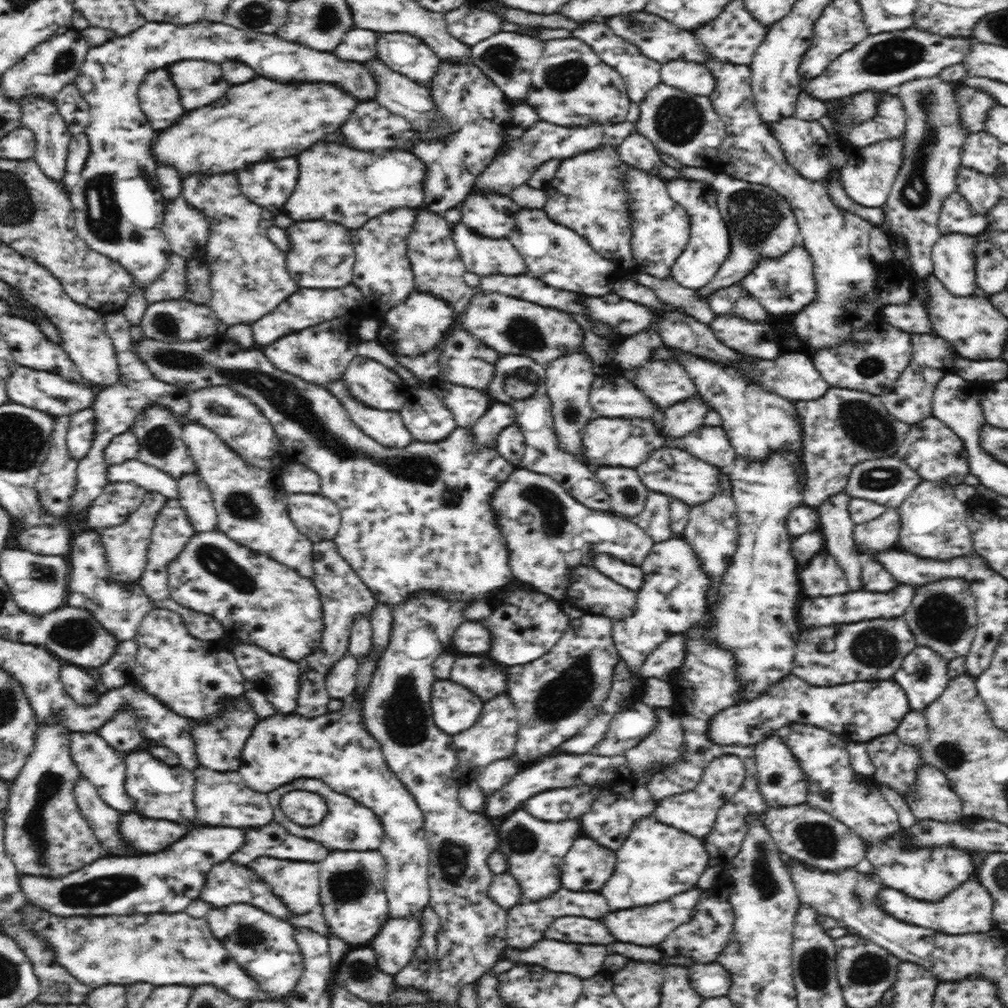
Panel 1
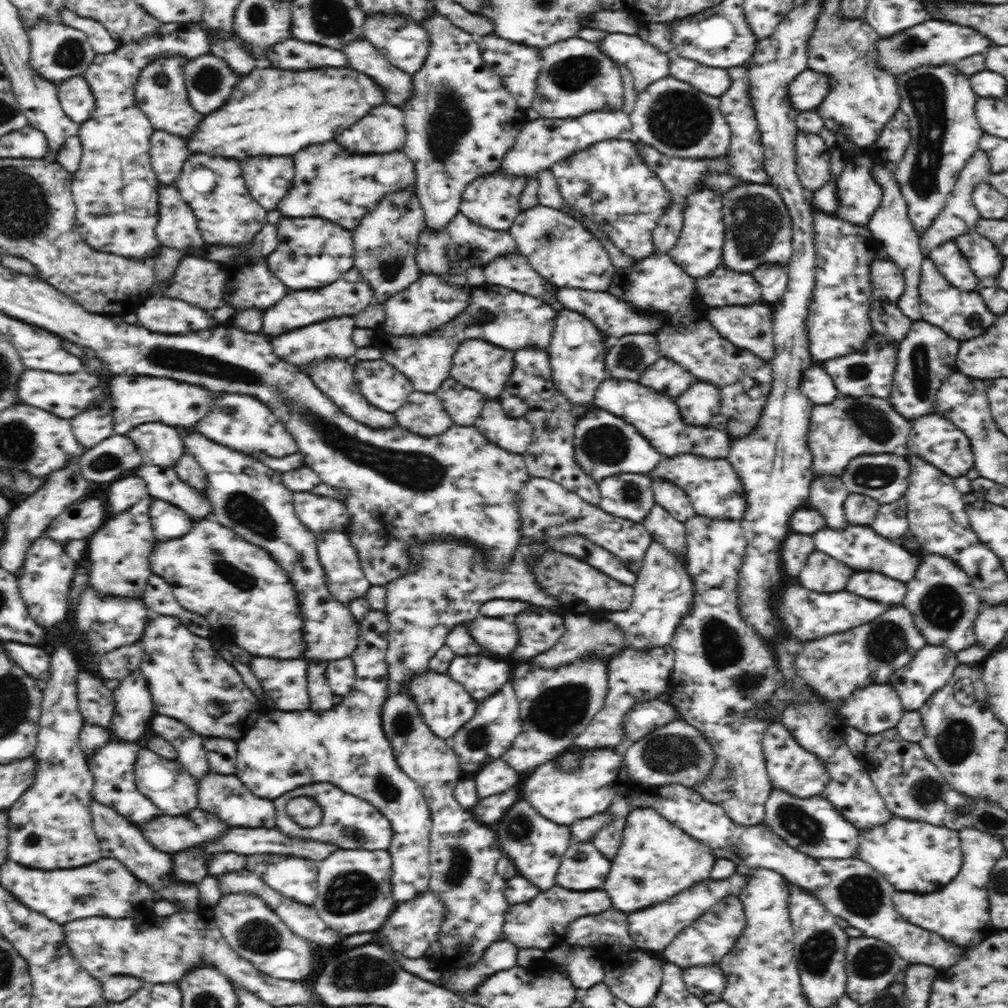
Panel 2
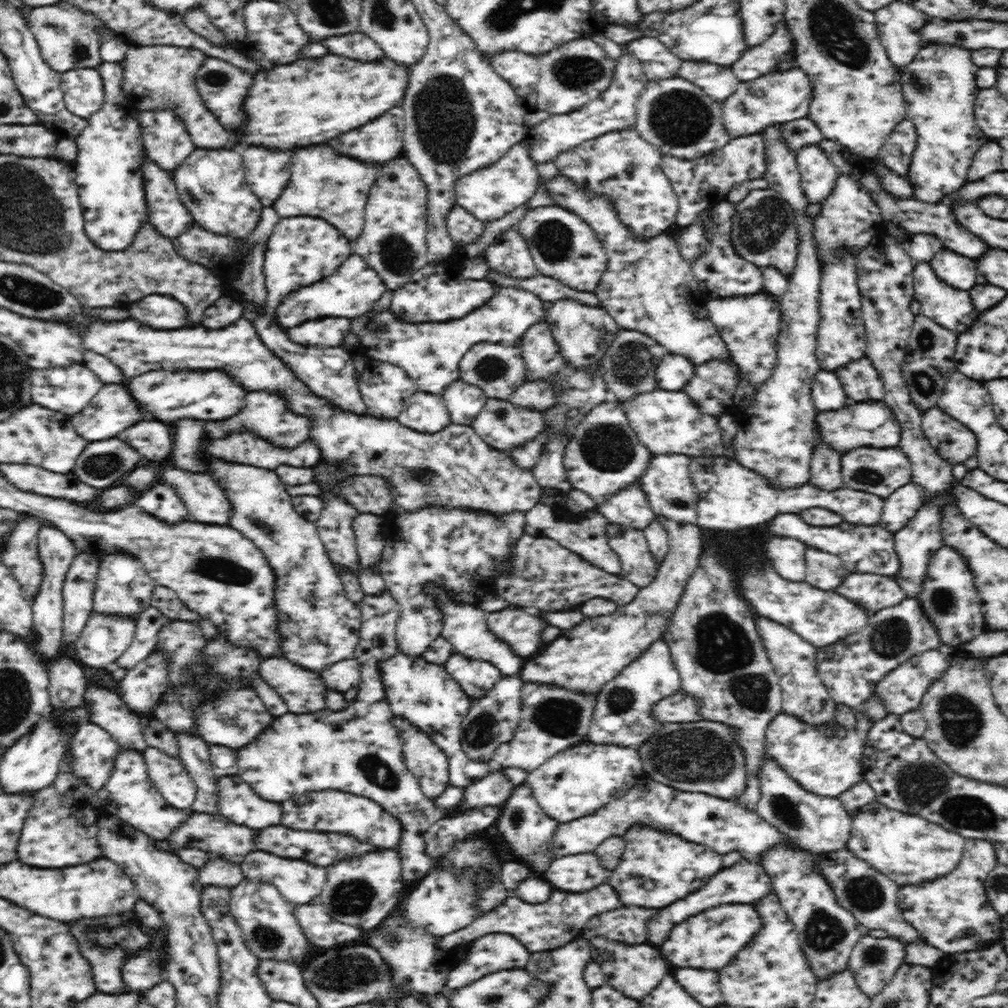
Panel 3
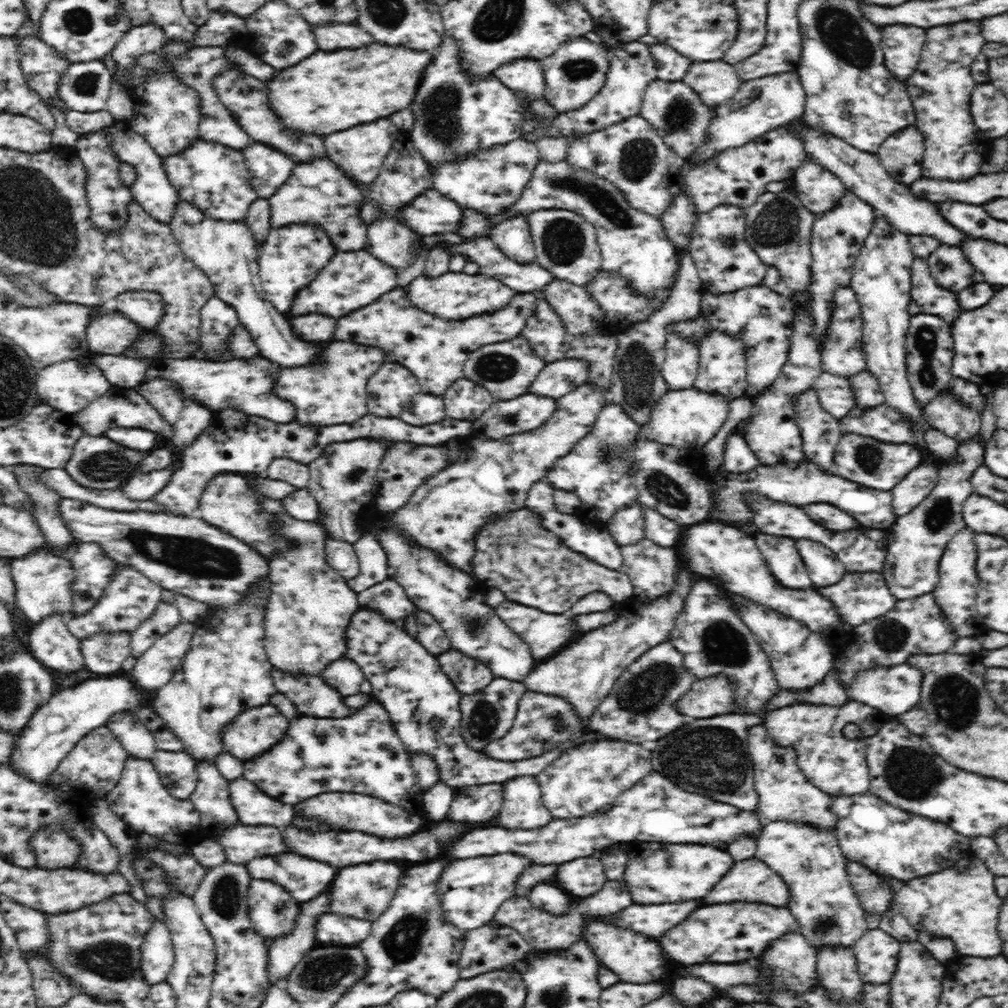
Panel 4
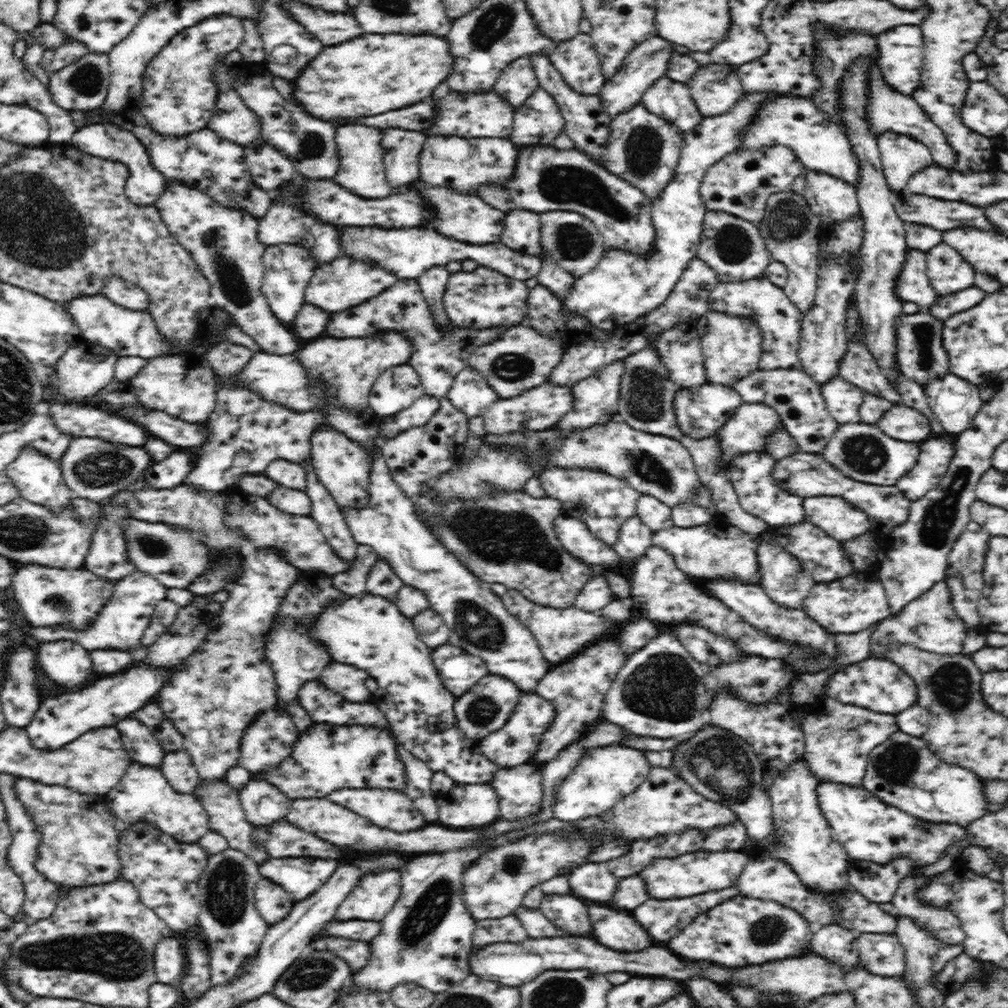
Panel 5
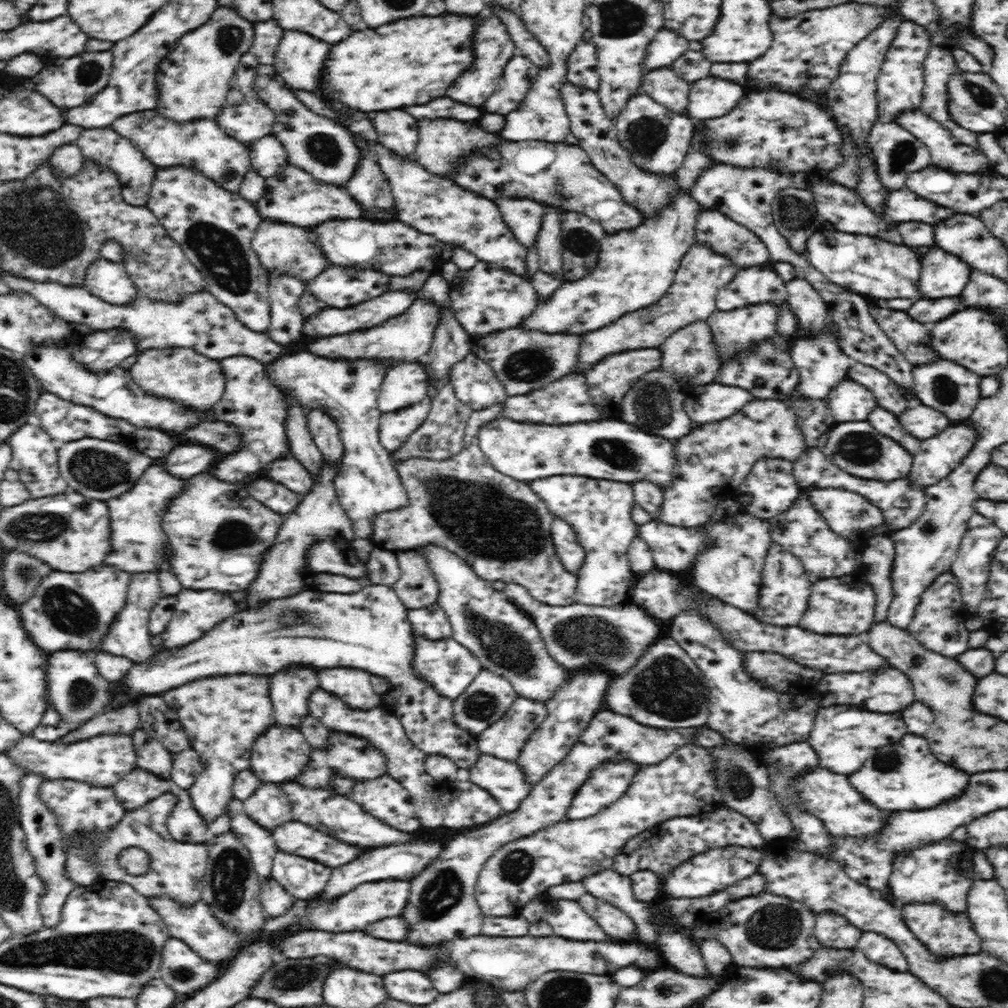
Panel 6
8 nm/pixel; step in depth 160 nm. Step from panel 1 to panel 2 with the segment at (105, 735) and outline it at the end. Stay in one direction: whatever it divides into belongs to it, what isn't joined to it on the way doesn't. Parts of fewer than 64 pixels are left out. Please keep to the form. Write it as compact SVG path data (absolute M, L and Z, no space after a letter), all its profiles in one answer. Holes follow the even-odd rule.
M136 669L114 689L115 716L110 721L109 732L116 742L137 743L144 736L148 722L154 714L154 703L148 681Z

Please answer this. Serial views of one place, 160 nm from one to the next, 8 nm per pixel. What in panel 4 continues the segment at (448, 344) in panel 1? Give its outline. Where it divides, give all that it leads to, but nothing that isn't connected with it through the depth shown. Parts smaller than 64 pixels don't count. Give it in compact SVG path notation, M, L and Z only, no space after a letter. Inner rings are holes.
M524 335L512 340L488 344L472 351L463 366L464 377L480 386L484 386L497 401L514 399L528 393L530 384L547 364L534 354Z

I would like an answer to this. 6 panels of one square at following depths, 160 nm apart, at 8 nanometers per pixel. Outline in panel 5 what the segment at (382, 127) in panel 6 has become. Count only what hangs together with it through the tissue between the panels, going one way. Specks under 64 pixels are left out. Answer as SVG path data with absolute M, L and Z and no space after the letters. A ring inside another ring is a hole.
M384 128L382 148L386 182L398 192L420 179L419 158L426 136L422 131Z

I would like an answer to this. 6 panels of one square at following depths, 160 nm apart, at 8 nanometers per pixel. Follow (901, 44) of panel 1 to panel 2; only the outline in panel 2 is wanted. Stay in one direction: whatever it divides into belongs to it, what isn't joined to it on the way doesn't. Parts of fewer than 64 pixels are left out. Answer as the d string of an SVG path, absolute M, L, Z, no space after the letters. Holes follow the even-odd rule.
M930 18L894 36L880 37L875 45L878 51L877 65L892 76L899 77L904 72L910 72L920 66L947 66L976 54L984 54L984 50L988 50L992 42L988 38L982 38L982 34L968 26ZM806 69L788 84L788 99L797 113L817 108L830 92L828 80L828 75Z

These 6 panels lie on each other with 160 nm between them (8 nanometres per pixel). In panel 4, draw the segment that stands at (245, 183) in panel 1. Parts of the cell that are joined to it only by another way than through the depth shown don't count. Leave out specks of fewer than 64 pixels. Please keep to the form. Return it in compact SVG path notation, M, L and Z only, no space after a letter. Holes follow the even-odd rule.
M253 142L241 151L250 173L250 184L259 198L269 199L290 178L294 170L291 158L268 146Z

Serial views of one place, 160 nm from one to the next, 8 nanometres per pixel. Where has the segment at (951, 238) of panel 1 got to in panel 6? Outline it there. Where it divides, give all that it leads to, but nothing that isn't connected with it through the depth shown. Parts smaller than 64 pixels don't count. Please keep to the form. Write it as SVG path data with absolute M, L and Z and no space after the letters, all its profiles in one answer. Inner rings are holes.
M930 247L921 260L920 292L924 298L960 296L970 281L971 267L946 250Z

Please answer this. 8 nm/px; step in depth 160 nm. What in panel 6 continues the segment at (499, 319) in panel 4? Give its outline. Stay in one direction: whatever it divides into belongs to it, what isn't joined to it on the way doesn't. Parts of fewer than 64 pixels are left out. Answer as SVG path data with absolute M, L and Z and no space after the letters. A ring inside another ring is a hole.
M398 290L398 292L386 292L378 298L372 298L368 302L362 302L358 304L356 308L342 308L342 310L336 310L336 308L326 308L324 312L318 314L316 320L310 320L304 324L304 334L306 336L336 336L336 334L350 334L350 330L362 330L370 329L392 318L398 317L412 306L412 302L418 300L418 295L412 290Z

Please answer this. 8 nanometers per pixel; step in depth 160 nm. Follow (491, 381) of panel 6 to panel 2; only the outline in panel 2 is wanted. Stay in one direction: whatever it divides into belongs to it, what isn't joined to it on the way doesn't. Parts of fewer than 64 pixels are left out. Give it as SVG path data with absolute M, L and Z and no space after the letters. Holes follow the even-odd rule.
M452 377L442 382L435 394L448 410L453 424L458 426L472 426L487 401L484 395L466 388Z

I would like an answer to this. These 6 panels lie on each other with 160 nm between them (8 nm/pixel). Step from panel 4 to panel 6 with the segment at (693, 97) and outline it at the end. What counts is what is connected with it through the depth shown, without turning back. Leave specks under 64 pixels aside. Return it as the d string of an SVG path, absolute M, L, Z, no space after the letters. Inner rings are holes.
M664 66L646 72L638 89L641 94L650 96L670 112L689 116L686 108L690 87L691 84L684 82L673 70Z

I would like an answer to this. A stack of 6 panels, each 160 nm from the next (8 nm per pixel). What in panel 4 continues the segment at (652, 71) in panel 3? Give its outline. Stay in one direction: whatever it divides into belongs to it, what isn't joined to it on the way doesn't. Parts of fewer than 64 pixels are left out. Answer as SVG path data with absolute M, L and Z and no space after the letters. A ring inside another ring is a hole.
M665 44L649 45L650 53L656 61L657 78L663 81L676 82L682 81L688 72L689 66L693 63L688 58L682 57Z

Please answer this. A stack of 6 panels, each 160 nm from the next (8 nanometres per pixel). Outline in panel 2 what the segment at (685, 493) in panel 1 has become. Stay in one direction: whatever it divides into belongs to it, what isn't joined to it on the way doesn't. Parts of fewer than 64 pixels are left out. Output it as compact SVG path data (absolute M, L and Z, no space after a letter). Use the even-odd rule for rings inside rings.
M695 454L663 456L647 475L651 479L661 478L679 486L688 495L695 511L702 516L740 521L746 510L742 483L727 458L709 459Z

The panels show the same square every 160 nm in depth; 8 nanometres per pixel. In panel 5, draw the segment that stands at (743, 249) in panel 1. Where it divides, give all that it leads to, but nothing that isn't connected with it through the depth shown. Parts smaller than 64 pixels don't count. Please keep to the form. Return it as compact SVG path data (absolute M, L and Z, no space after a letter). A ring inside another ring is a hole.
M782 191L768 197L764 218L756 224L766 250L775 262L780 262L788 270L788 280L784 293L789 300L805 314L816 300L819 272L818 237L823 228L820 217L816 216L806 199L794 191Z

